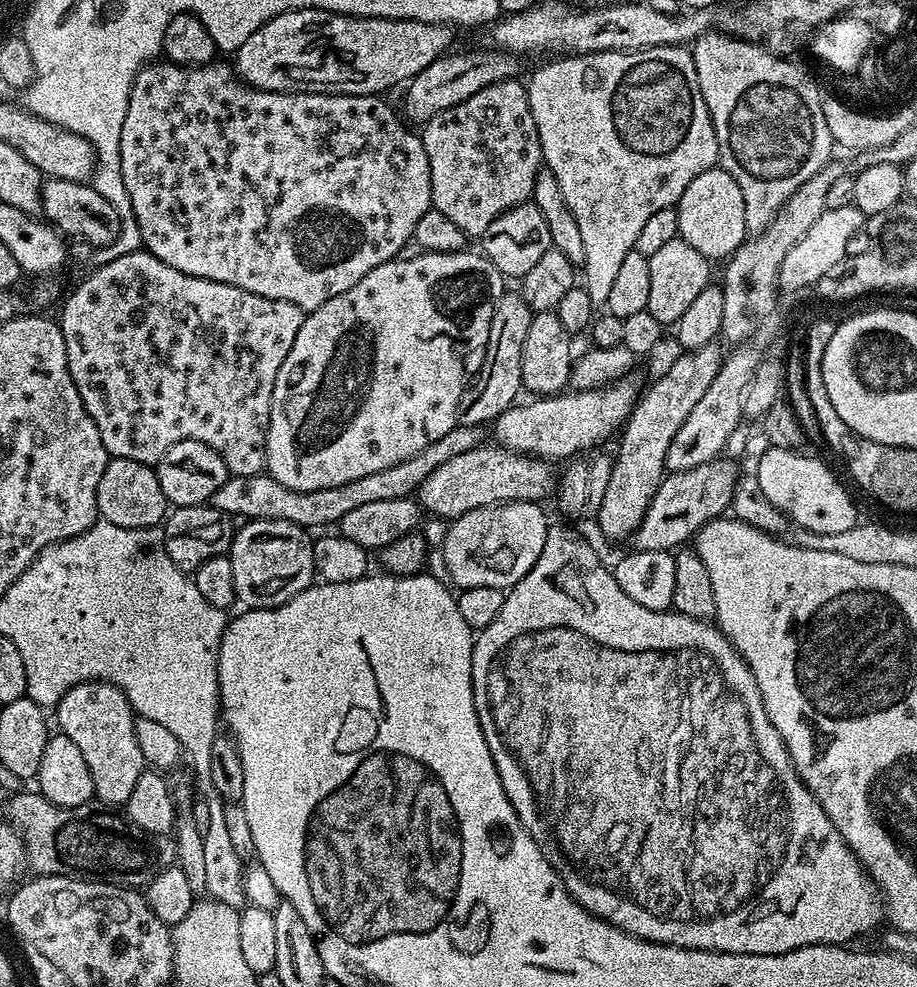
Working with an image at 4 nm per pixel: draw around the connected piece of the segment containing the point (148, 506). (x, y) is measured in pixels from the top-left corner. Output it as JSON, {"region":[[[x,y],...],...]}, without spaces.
{"region":[[[109,459],[98,482],[96,511],[99,519],[114,522],[114,526],[155,528],[165,519],[169,508],[169,502],[162,494],[162,486],[158,482],[153,465],[133,460]]]}

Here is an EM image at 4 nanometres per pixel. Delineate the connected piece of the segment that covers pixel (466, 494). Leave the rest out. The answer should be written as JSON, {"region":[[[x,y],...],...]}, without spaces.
{"region":[[[481,446],[474,450],[466,450],[466,454],[458,454],[458,458],[450,458],[450,462],[442,462],[434,474],[430,474],[418,489],[418,503],[425,513],[436,518],[455,518],[475,508],[485,508],[491,504],[511,504],[513,500],[543,501],[543,496],[551,497],[554,492],[553,465],[541,460],[538,456],[524,456],[520,452],[510,452],[499,446]]]}

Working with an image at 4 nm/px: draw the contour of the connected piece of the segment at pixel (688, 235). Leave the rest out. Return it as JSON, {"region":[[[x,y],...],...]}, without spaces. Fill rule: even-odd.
{"region":[[[717,166],[698,174],[698,178],[694,178],[690,186],[686,186],[675,209],[680,227],[679,239],[694,246],[694,250],[698,250],[698,254],[702,254],[709,262],[731,257],[749,235],[742,190],[738,182],[734,182],[734,178],[730,178],[728,171],[722,167]]]}

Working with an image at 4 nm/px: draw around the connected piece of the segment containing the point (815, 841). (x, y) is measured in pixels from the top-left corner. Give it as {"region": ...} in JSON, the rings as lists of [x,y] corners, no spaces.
{"region":[[[556,523],[549,527],[542,554],[538,554],[538,562],[534,562],[534,566],[515,586],[507,589],[502,602],[502,611],[498,613],[498,618],[494,618],[494,622],[490,622],[490,626],[479,629],[472,645],[472,693],[474,694],[478,722],[482,726],[482,734],[486,738],[486,746],[490,746],[490,754],[494,758],[498,778],[502,778],[502,790],[506,790],[506,798],[510,798],[510,806],[514,806],[522,826],[537,842],[544,842],[551,832],[556,835],[557,842],[564,847],[564,852],[568,855],[569,862],[572,863],[572,881],[566,884],[567,891],[571,892],[574,899],[587,912],[594,913],[603,923],[612,924],[615,928],[621,928],[623,932],[637,936],[639,940],[649,940],[652,944],[672,944],[675,948],[697,948],[703,952],[729,952],[735,956],[738,954],[777,956],[778,954],[786,954],[790,950],[805,948],[811,944],[847,945],[849,943],[847,940],[874,931],[879,926],[880,920],[882,924],[885,919],[886,909],[876,885],[872,883],[868,873],[864,871],[860,859],[848,849],[848,844],[830,822],[826,810],[822,810],[822,806],[813,798],[812,791],[800,781],[800,775],[796,773],[796,767],[788,757],[788,751],[778,730],[774,730],[774,726],[766,714],[762,694],[758,690],[758,682],[748,663],[740,657],[736,647],[724,637],[723,632],[715,623],[708,620],[696,620],[692,616],[683,616],[681,612],[675,610],[655,612],[654,610],[646,610],[646,606],[638,606],[638,602],[634,602],[634,598],[622,594],[622,586],[618,586],[613,569],[609,565],[607,568],[600,561],[600,556],[592,549],[591,542],[583,540],[574,529]]]}

